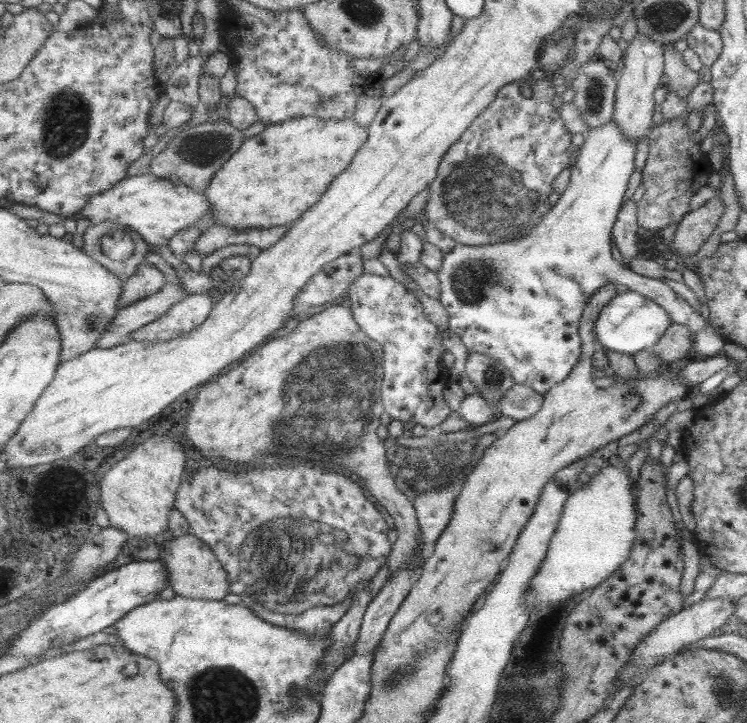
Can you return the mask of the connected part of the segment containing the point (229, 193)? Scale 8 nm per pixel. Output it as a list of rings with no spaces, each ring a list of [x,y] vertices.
[[[310,116],[267,126],[262,133],[246,140],[242,149],[224,165],[214,177],[210,188],[205,191],[212,203],[216,223],[236,230],[270,229],[278,224],[296,224],[322,200],[333,182],[350,168],[358,152],[369,142],[369,136],[369,130],[362,127],[355,118],[328,120]]]

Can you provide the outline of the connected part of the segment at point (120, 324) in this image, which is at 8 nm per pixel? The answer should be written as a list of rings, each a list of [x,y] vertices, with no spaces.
[[[150,252],[147,254],[147,260],[149,263],[157,266],[167,277],[166,286],[156,294],[149,296],[147,299],[138,301],[136,304],[124,307],[121,309],[119,317],[115,323],[110,327],[110,330],[106,331],[106,334],[102,337],[102,340],[98,343],[97,348],[116,348],[117,346],[129,343],[133,332],[136,332],[142,327],[148,326],[157,320],[160,320],[169,310],[172,310],[173,306],[176,306],[179,302],[182,302],[189,292],[185,289],[182,279],[178,276],[176,268],[172,264],[164,260],[162,254]]]

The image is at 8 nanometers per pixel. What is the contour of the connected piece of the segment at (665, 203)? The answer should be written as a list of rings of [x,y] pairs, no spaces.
[[[714,104],[706,105],[701,115],[703,117],[702,126],[700,126],[700,130],[696,134],[692,134],[688,130],[687,126],[683,123],[682,117],[670,120],[670,122],[663,121],[660,126],[654,126],[649,132],[648,147],[650,147],[650,153],[648,154],[648,160],[646,160],[646,166],[641,170],[641,183],[645,188],[645,192],[642,199],[637,202],[637,220],[640,227],[650,231],[658,231],[673,223],[680,223],[690,210],[692,196],[700,188],[708,185],[708,178],[710,178],[714,170],[709,162],[708,154],[702,152],[702,148],[700,147],[704,138],[718,126],[717,111],[714,108]]]

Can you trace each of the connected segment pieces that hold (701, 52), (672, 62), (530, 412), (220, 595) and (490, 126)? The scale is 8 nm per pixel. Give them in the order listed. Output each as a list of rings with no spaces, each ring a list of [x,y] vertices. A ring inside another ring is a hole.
[[[696,23],[683,38],[688,43],[688,49],[693,50],[704,66],[711,67],[721,53],[723,42],[719,29],[710,30]]]
[[[674,42],[664,46],[664,79],[668,91],[674,92],[678,98],[688,102],[692,90],[700,83],[697,73],[693,71],[682,58],[682,53],[673,48]]]
[[[514,383],[499,402],[501,413],[514,421],[530,418],[540,410],[543,396],[530,387]]]
[[[189,532],[181,537],[166,540],[166,542],[165,555],[160,561],[165,562],[170,568],[170,584],[178,595],[187,598],[224,601],[224,598],[232,593],[229,572],[225,570],[213,547],[198,538],[198,535]]]
[[[552,77],[540,81],[520,80],[504,86],[497,98],[484,110],[478,122],[462,134],[462,142],[456,142],[442,162],[438,178],[431,184],[431,196],[424,218],[446,236],[466,246],[493,245],[524,237],[542,222],[544,214],[554,206],[550,194],[552,184],[562,170],[570,165],[573,148],[572,135],[566,129],[560,112],[553,106],[556,96]],[[530,83],[533,97],[522,96],[522,84]]]

